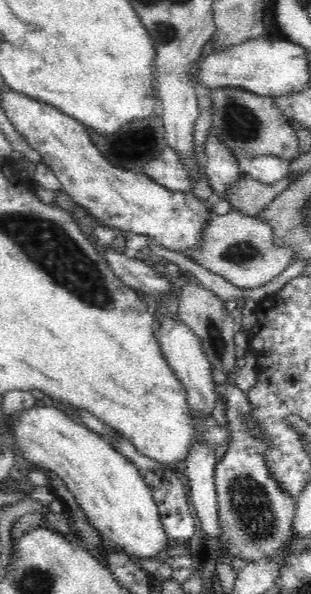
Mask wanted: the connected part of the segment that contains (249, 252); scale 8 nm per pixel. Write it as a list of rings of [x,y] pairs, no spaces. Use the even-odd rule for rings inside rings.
[[[232,209],[224,215],[214,214],[206,224],[196,250],[184,254],[242,289],[264,286],[294,263],[294,251],[274,241],[274,231],[268,221],[258,215],[242,215],[238,209]]]

